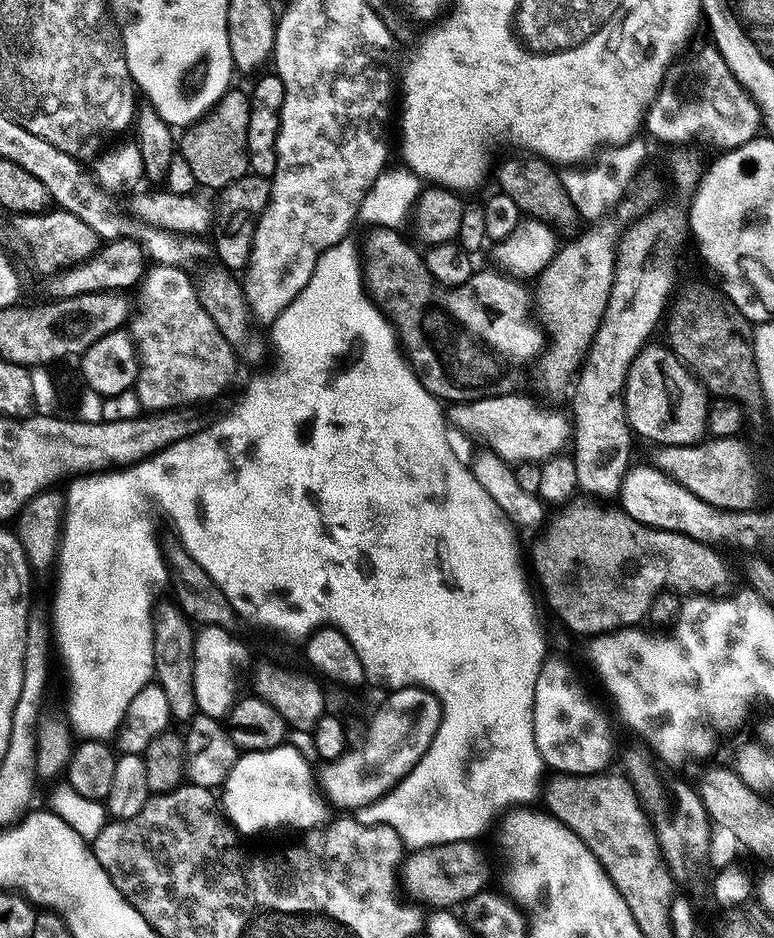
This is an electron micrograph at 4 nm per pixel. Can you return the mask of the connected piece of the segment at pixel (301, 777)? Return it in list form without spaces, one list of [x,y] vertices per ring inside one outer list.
[[[289,746],[271,748],[265,752],[244,752],[222,785],[222,802],[231,821],[238,826],[249,824],[252,828],[280,828],[283,824],[289,824],[292,828],[307,830],[319,825],[325,819],[326,804],[320,796],[316,797],[317,791],[314,788],[313,791],[310,786],[314,782],[314,768],[312,770],[307,762],[309,761],[304,754]]]

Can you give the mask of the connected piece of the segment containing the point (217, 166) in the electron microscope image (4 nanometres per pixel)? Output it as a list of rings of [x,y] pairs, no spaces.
[[[228,92],[217,99],[216,103],[191,125],[190,131],[196,138],[196,152],[204,159],[208,172],[216,186],[223,186],[233,180],[249,175],[250,153],[248,150],[248,131],[252,101],[249,93]]]

